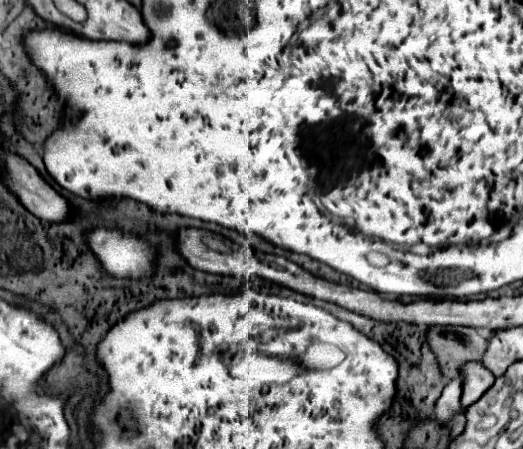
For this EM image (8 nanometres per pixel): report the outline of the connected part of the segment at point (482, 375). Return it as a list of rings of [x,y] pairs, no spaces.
[[[464,362],[460,366],[460,378],[462,378],[462,396],[460,406],[466,410],[474,402],[482,398],[482,394],[494,384],[494,376],[488,372],[488,368],[482,366],[482,362]]]

